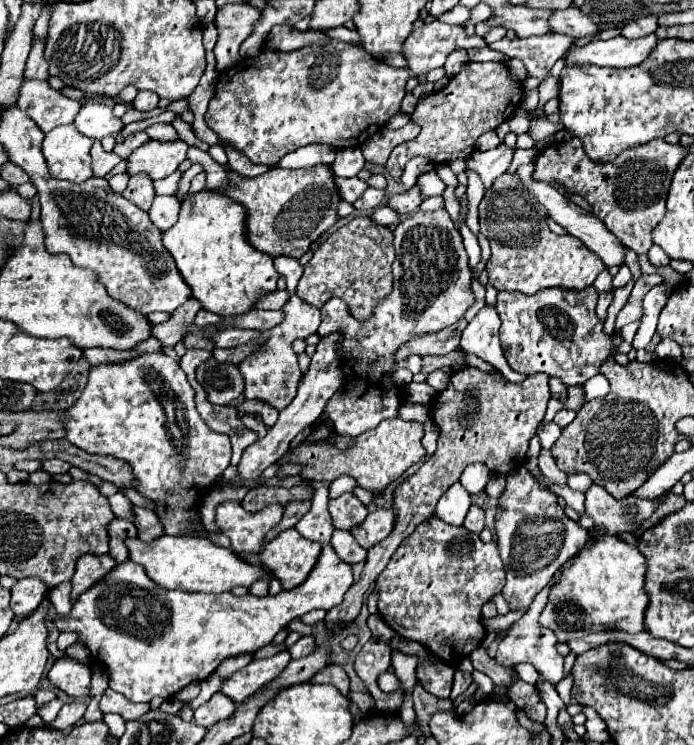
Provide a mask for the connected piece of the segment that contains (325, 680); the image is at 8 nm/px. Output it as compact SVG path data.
M331 664L329 668L319 670L319 674L311 678L311 682L313 682L313 684L331 684L331 686L335 686L343 696L349 694L349 678L347 678L347 674L343 672L343 668L339 668L337 664Z

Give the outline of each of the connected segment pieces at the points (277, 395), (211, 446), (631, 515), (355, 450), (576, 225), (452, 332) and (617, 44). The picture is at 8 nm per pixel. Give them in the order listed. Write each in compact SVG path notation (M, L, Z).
M277 256L275 268L287 280L289 302L281 308L281 312L285 314L285 322L277 324L273 330L263 330L263 332L261 330L227 328L227 330L219 332L217 336L213 336L213 340L217 342L217 346L241 346L241 344L257 342L257 350L253 354L249 354L249 358L245 358L245 362L239 364L239 370L241 370L241 376L243 376L245 382L243 395L246 399L263 400L263 402L275 406L277 410L281 410L295 398L295 390L297 390L297 384L299 384L299 378L301 378L297 354L293 352L291 344L293 344L295 338L305 338L309 334L315 334L317 326L321 324L321 314L319 314L317 308L309 306L307 302L303 302L295 294L297 282L303 274L303 266L299 264L299 260L295 260L293 256Z
M141 354L129 362L115 362L105 366L93 366L87 378L87 386L81 398L61 412L61 422L65 426L65 438L91 452L91 454L111 454L123 458L133 466L137 478L137 490L157 504L163 502L169 510L169 518L163 518L161 524L167 526L171 536L181 536L189 530L189 520L185 516L187 508L193 508L203 492L215 482L215 478L229 466L231 460L231 442L229 436L213 432L205 426L195 408L195 392L187 382L185 372L179 362L161 354Z
M593 484L587 490L585 500L585 514L595 522L595 526L601 526L607 530L607 534L619 534L619 532L633 532L653 510L657 508L659 498L653 502L645 502L645 498L637 498L635 494L629 494L629 498L617 500L609 496L601 486Z
M389 418L389 420L381 422L377 428L355 438L353 446L349 446L349 450L337 450L337 446L333 446L333 442L329 442L329 440L323 440L323 442L307 442L305 440L297 448L287 450L283 454L283 458L277 462L279 464L285 464L285 462L301 464L303 478L319 480L319 482L333 482L335 478L347 474L347 476L353 476L361 488L369 488L375 494L381 494L385 490L385 486L389 486L409 466L413 466L415 462L421 460L421 456L425 454L425 448L421 446L421 438L423 438L423 424Z
M533 164L519 166L517 176L521 178L521 186L523 186L529 194L533 194L533 196L537 198L537 202L539 202L543 208L547 208L549 216L551 216L557 224L561 224L571 236L579 238L589 250L593 250L597 256L601 256L601 260L605 262L605 266L611 268L611 266L621 266L621 264L625 262L625 258L623 258L623 244L605 228L605 224L603 224L597 216L593 216L591 212L587 212L587 210L579 208L577 204L569 202L563 194L559 194L559 192L557 192L553 186L549 186L547 182L537 182L537 180L533 178Z
M461 318L453 326L447 326L445 330L439 330L437 334L425 334L425 338L411 338L409 342L405 342L405 346L401 346L401 350L397 350L393 360L401 362L409 354L419 354L419 356L423 356L423 354L431 354L431 356L449 354L459 348L461 332L465 326L467 326L467 320Z
M649 34L639 40L627 40L623 36L617 36L605 42L603 40L589 42L585 46L571 44L561 58L565 60L565 64L595 64L595 66L627 68L641 64L655 44L657 44L655 34Z

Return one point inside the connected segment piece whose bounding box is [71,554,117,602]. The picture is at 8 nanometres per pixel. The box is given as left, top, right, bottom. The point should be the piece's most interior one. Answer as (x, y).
(90, 569)

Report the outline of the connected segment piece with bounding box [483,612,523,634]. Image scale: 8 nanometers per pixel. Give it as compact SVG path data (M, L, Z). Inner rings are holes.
M509 612L505 616L493 616L493 618L483 618L483 628L487 632L493 632L493 634L499 634L503 630L507 630L513 622L517 622L517 618L521 618L523 612Z

